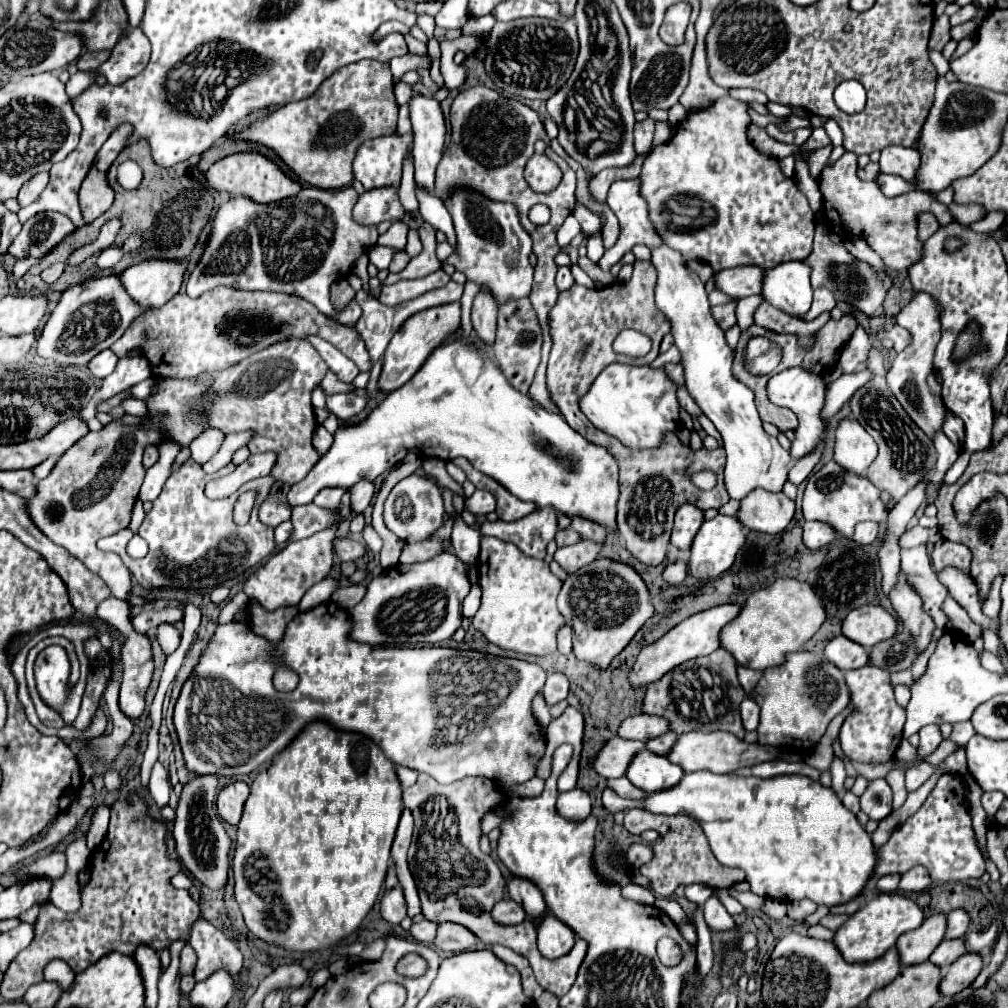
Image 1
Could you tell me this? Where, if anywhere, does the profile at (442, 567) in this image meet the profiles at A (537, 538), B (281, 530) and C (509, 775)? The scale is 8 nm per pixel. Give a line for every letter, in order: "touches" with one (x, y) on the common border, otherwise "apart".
A: apart
B: apart
C: touches (366, 643)

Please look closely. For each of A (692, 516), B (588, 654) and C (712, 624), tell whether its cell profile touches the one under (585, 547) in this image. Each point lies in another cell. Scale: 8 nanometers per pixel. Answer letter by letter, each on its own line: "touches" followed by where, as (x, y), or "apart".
A: apart
B: touches (583, 566)
C: apart

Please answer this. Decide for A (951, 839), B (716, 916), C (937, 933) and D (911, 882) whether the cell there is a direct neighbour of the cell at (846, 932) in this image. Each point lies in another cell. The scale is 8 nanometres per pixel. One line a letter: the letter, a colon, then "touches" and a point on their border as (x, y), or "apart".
A: touches (857, 910)
B: apart
C: touches (908, 931)
D: touches (905, 893)

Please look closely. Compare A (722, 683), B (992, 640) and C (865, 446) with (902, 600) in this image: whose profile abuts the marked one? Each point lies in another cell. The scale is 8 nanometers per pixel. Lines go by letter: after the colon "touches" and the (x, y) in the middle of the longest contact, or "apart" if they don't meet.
A: apart
B: apart
C: apart

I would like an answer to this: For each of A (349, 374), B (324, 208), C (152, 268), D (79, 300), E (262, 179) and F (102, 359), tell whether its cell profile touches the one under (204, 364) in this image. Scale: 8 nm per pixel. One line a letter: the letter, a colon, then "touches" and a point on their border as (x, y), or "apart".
A: touches (337, 349)
B: touches (276, 291)
C: touches (164, 303)
D: touches (125, 330)
E: apart
F: touches (113, 353)

